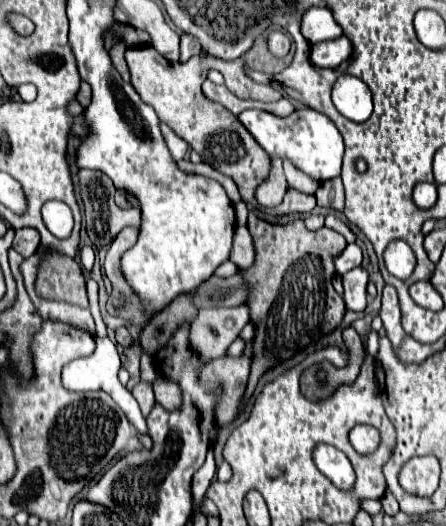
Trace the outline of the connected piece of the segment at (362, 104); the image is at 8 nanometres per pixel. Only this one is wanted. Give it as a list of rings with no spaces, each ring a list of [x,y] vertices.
[[[351,74],[339,76],[333,86],[333,104],[335,108],[353,122],[365,122],[373,112],[371,90],[367,84]]]

